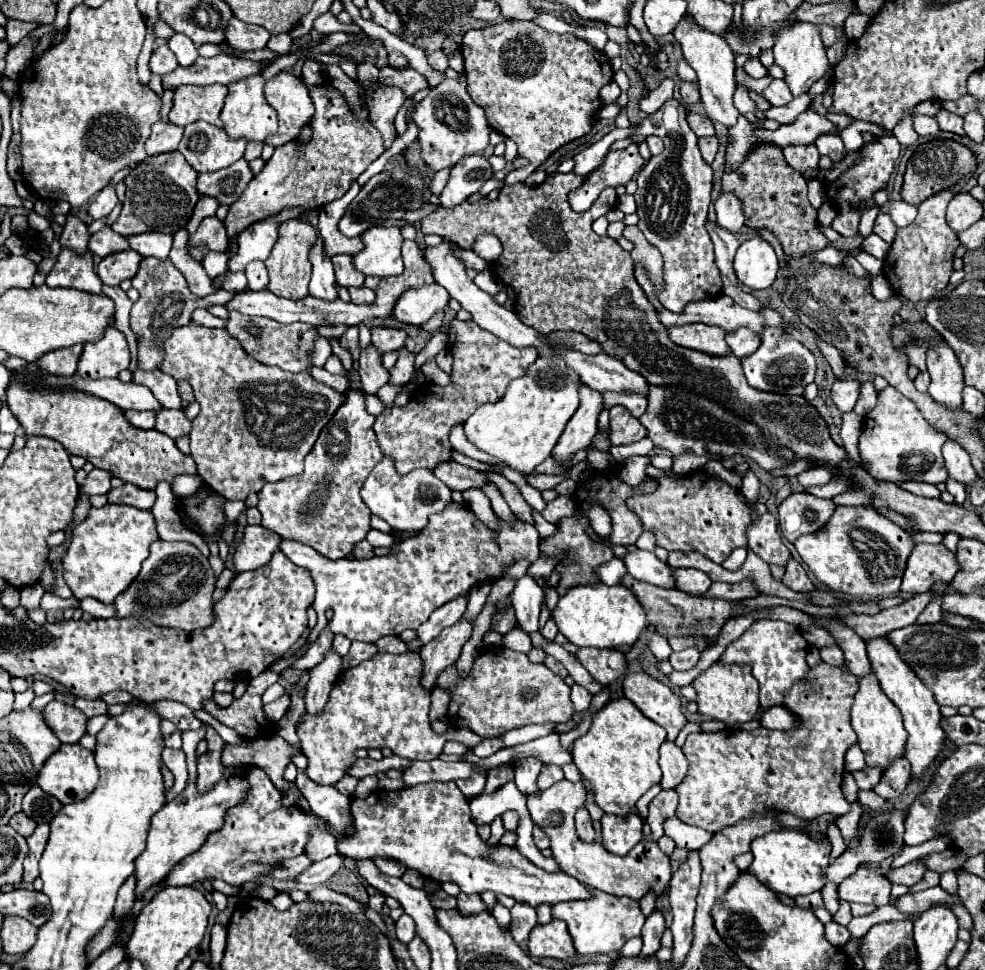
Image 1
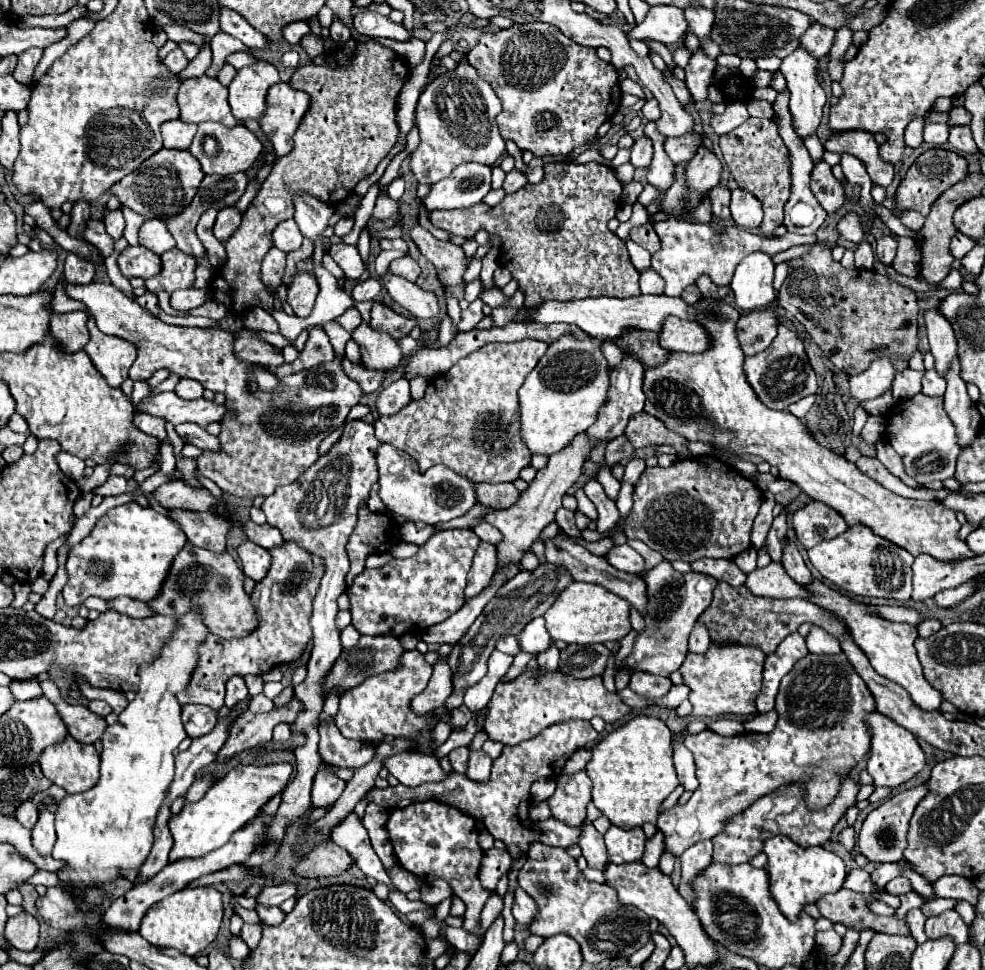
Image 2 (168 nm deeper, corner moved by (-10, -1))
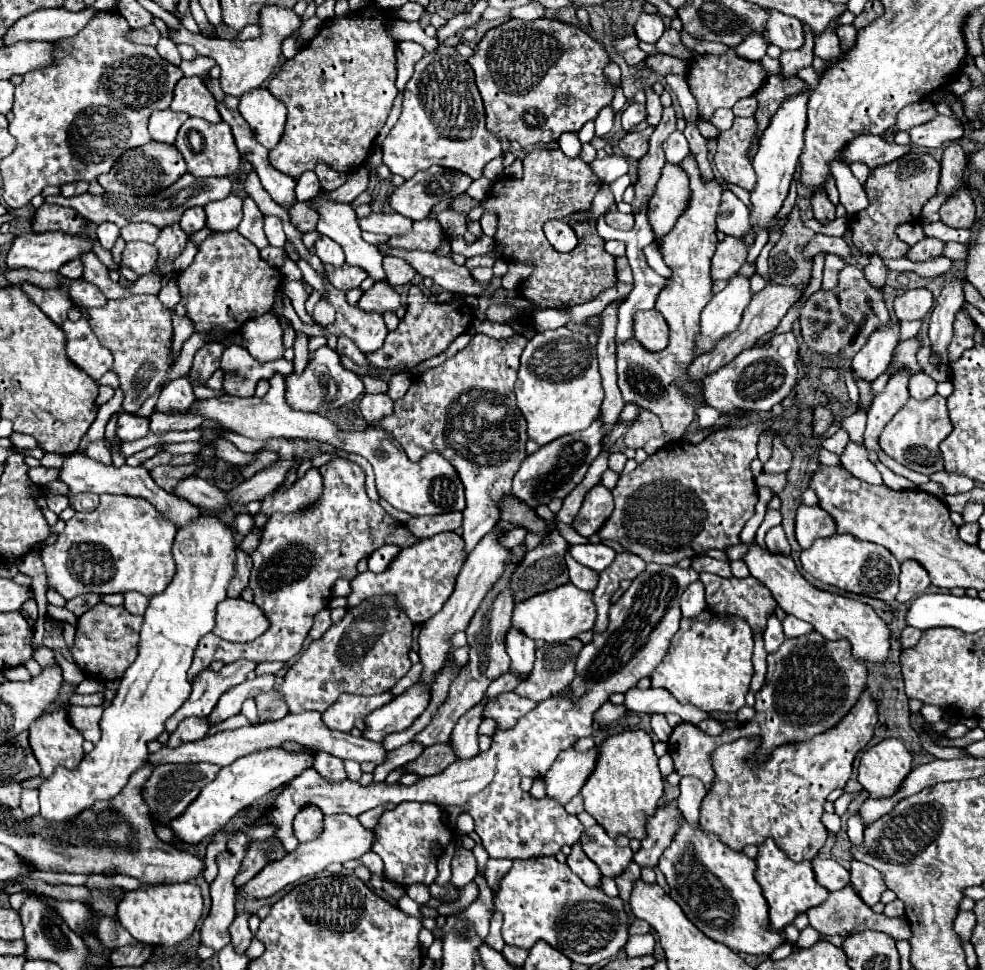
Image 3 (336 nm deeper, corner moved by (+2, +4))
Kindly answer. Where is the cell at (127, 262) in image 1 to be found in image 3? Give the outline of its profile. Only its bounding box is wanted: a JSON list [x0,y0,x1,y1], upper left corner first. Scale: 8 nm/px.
[122,242,158,274]

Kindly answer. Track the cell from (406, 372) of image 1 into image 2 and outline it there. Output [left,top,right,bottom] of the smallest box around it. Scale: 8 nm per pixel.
[376,377,410,415]

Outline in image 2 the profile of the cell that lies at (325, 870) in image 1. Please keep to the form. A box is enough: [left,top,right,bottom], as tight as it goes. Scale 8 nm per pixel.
[256,883,298,905]

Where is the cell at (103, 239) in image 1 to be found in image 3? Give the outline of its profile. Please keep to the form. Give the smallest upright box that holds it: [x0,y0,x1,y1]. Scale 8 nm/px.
[32,204,86,232]

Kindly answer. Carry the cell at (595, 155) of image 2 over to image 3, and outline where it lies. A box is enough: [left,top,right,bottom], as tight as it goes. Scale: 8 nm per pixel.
[592,154,628,182]

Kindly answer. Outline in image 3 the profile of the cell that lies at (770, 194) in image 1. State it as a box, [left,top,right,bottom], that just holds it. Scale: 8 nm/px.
[714,118,756,190]

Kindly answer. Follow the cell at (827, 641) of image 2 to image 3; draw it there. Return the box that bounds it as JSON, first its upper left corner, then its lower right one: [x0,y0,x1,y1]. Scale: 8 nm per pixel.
[782,614,812,638]

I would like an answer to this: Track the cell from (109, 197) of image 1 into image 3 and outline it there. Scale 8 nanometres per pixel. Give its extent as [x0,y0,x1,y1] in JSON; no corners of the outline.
[96,224,120,250]

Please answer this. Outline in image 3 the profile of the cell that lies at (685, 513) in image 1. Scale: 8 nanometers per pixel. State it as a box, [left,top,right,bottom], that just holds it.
[598,410,776,566]

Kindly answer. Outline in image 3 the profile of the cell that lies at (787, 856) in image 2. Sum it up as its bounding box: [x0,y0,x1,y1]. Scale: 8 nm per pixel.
[756,838,828,932]

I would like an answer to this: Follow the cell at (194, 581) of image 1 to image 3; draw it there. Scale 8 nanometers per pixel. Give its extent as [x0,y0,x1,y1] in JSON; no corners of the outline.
[214,598,270,642]

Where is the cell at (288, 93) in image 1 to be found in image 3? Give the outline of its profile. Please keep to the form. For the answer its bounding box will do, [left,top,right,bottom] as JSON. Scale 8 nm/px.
[238,88,286,150]

